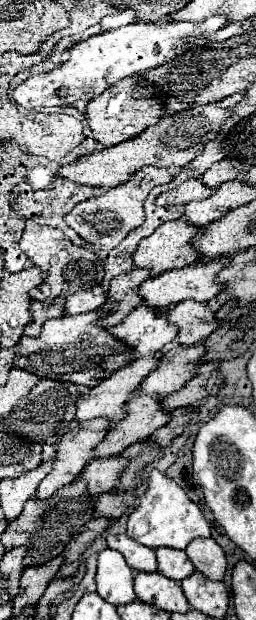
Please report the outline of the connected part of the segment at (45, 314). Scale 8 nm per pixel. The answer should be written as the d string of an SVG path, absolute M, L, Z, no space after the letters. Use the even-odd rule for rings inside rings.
M34 301L32 303L32 315L34 315L32 327L26 327L24 335L28 335L28 337L40 337L42 325L48 319L56 319L56 317L64 315L64 305L52 305L52 303L38 303L38 301Z

